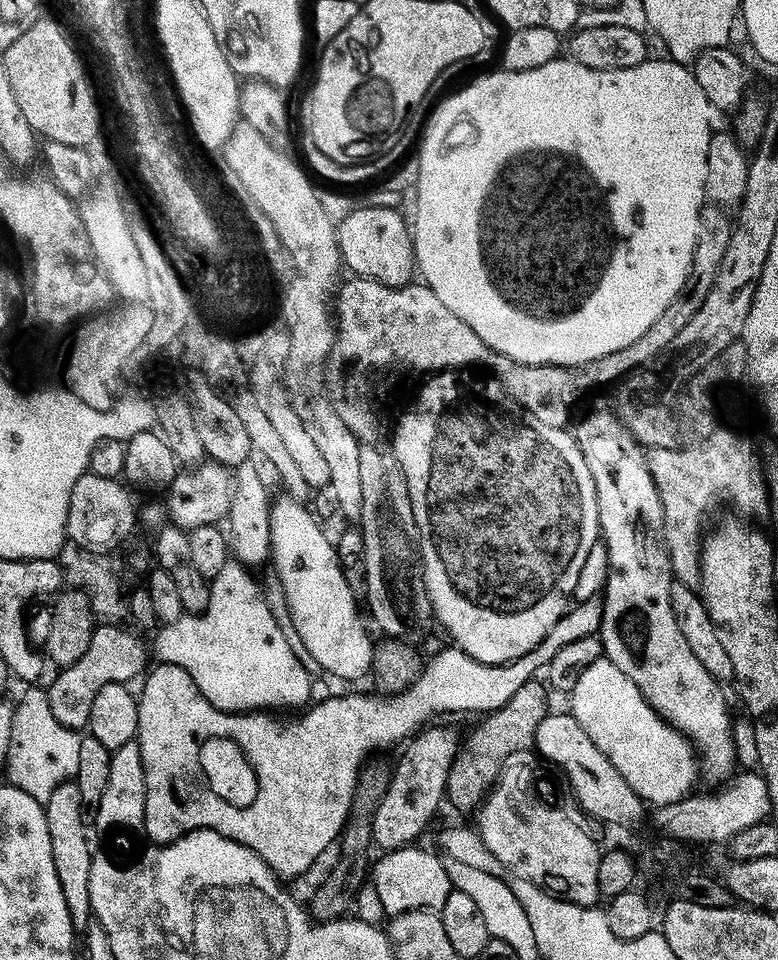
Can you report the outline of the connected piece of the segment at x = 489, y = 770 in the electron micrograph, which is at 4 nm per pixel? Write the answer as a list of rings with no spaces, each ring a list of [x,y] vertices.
[[[533,678],[526,682],[515,692],[514,698],[506,702],[498,710],[487,713],[484,720],[472,733],[463,737],[462,743],[456,750],[456,757],[450,766],[446,778],[444,795],[447,803],[452,803],[456,808],[472,808],[483,801],[488,794],[488,789],[496,783],[504,765],[509,763],[519,752],[531,749],[536,742],[536,731],[544,716],[549,715],[548,696],[550,692],[539,679]]]

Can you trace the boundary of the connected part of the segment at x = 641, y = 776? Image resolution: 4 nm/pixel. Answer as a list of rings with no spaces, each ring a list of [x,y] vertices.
[[[602,658],[594,662],[578,678],[578,682],[570,693],[572,699],[571,715],[590,734],[594,746],[606,754],[606,758],[626,778],[630,790],[634,790],[640,795],[640,799],[652,806],[663,806],[665,804],[677,804],[693,791],[692,783],[698,780],[697,754],[687,737],[683,733],[676,731],[666,721],[661,718],[644,700],[639,692],[638,686],[618,670],[607,658]]]

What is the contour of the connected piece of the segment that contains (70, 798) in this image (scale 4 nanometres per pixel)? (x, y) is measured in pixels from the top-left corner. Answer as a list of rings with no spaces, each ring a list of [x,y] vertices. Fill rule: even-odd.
[[[75,779],[60,784],[43,803],[46,814],[46,826],[50,826],[50,850],[54,853],[54,870],[58,873],[58,886],[62,886],[62,894],[66,898],[66,906],[70,910],[72,925],[80,930],[87,925],[92,916],[90,906],[90,862],[94,849],[88,845],[88,832],[84,829],[86,809],[78,794]]]

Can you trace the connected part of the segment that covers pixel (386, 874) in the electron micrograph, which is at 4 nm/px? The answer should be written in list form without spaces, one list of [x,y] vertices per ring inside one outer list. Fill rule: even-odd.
[[[405,845],[402,848],[391,849],[385,851],[378,859],[373,863],[370,870],[370,884],[374,886],[374,892],[381,904],[381,906],[388,911],[389,915],[396,915],[398,913],[404,913],[410,911],[410,909],[426,909],[428,911],[438,912],[440,908],[445,904],[446,898],[454,890],[452,886],[452,880],[449,878],[447,867],[443,862],[443,859],[437,853],[430,853],[422,848],[416,848],[420,846]]]

